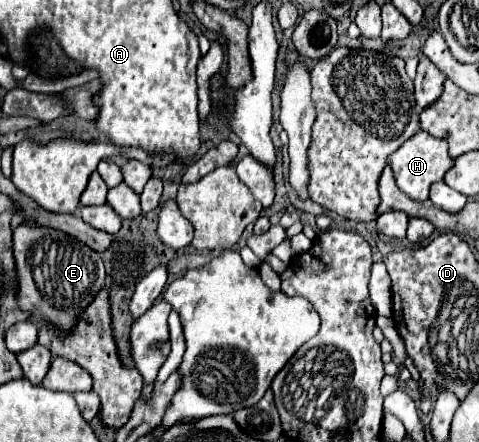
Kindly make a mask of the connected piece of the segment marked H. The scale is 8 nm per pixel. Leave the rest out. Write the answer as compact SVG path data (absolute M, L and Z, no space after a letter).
M418 131L398 151L394 151L388 157L388 165L392 165L398 189L402 193L406 193L410 199L424 201L424 199L428 199L430 185L444 179L444 173L454 165L454 159L448 155L448 143L428 135L426 131Z

